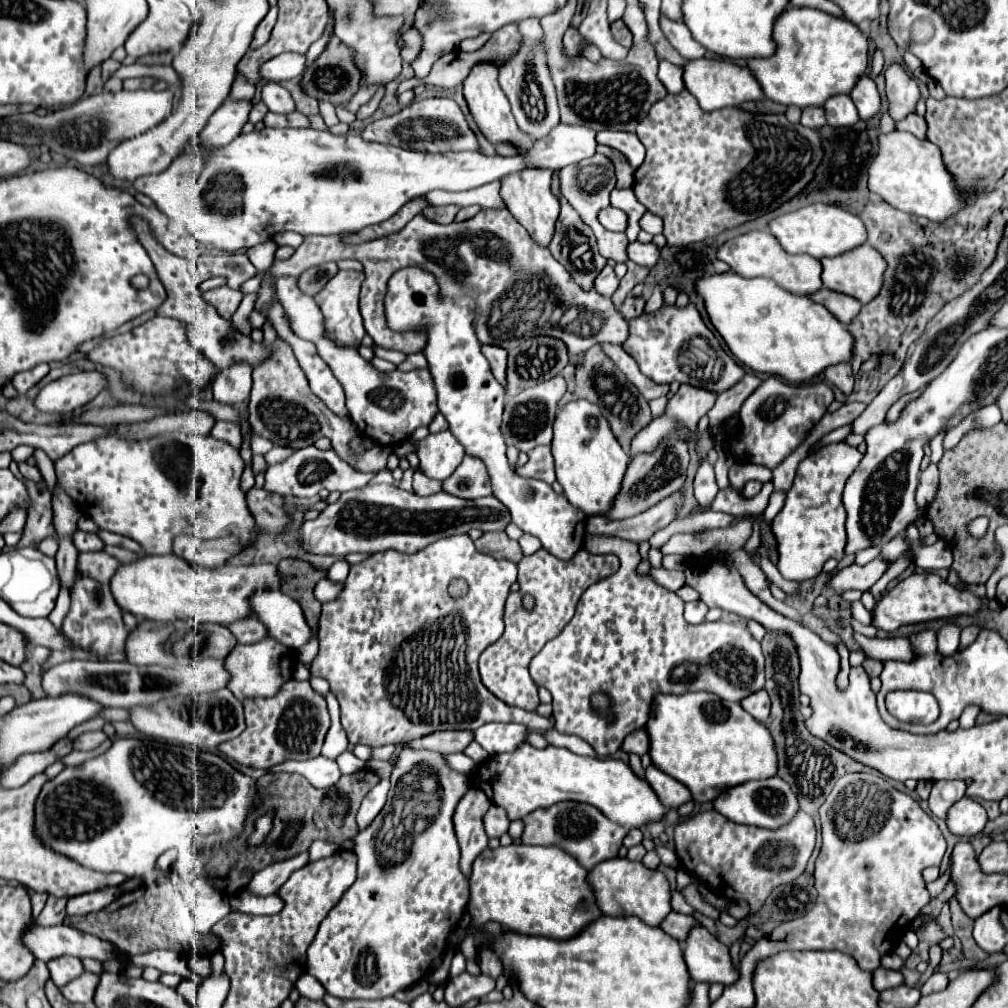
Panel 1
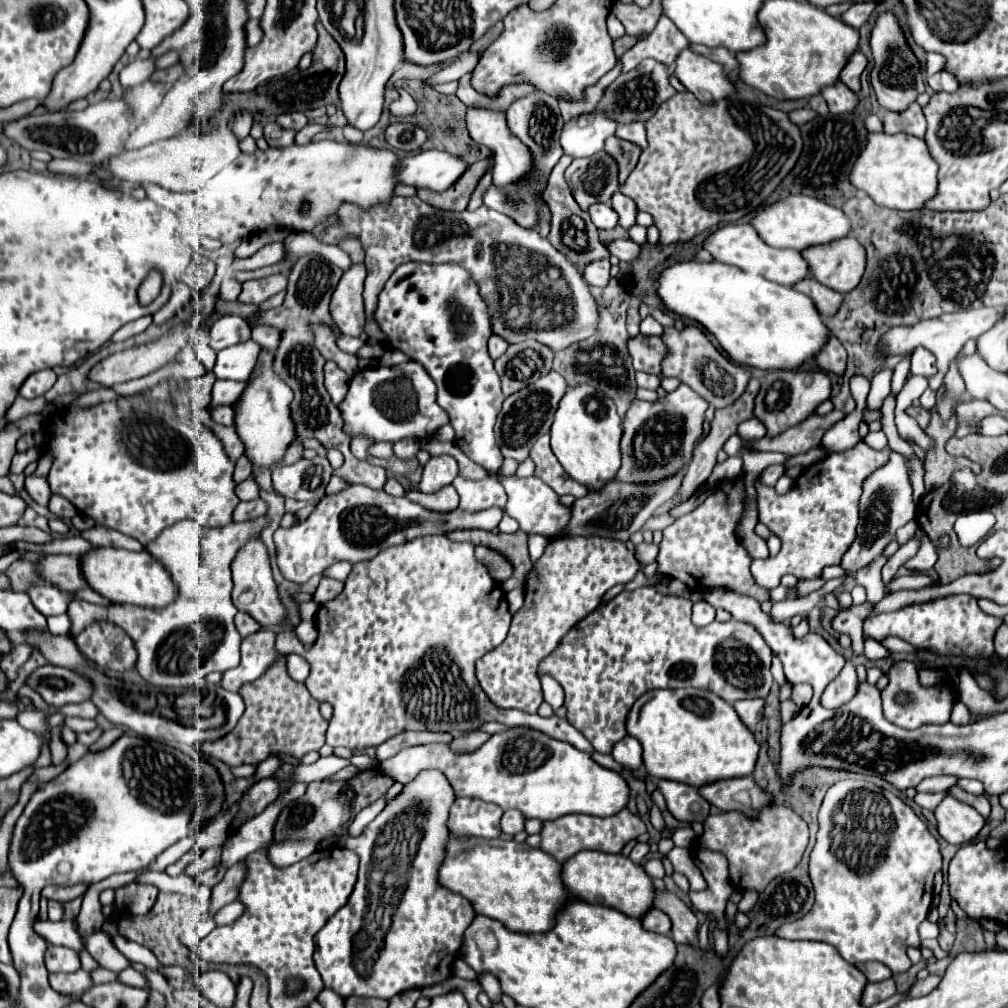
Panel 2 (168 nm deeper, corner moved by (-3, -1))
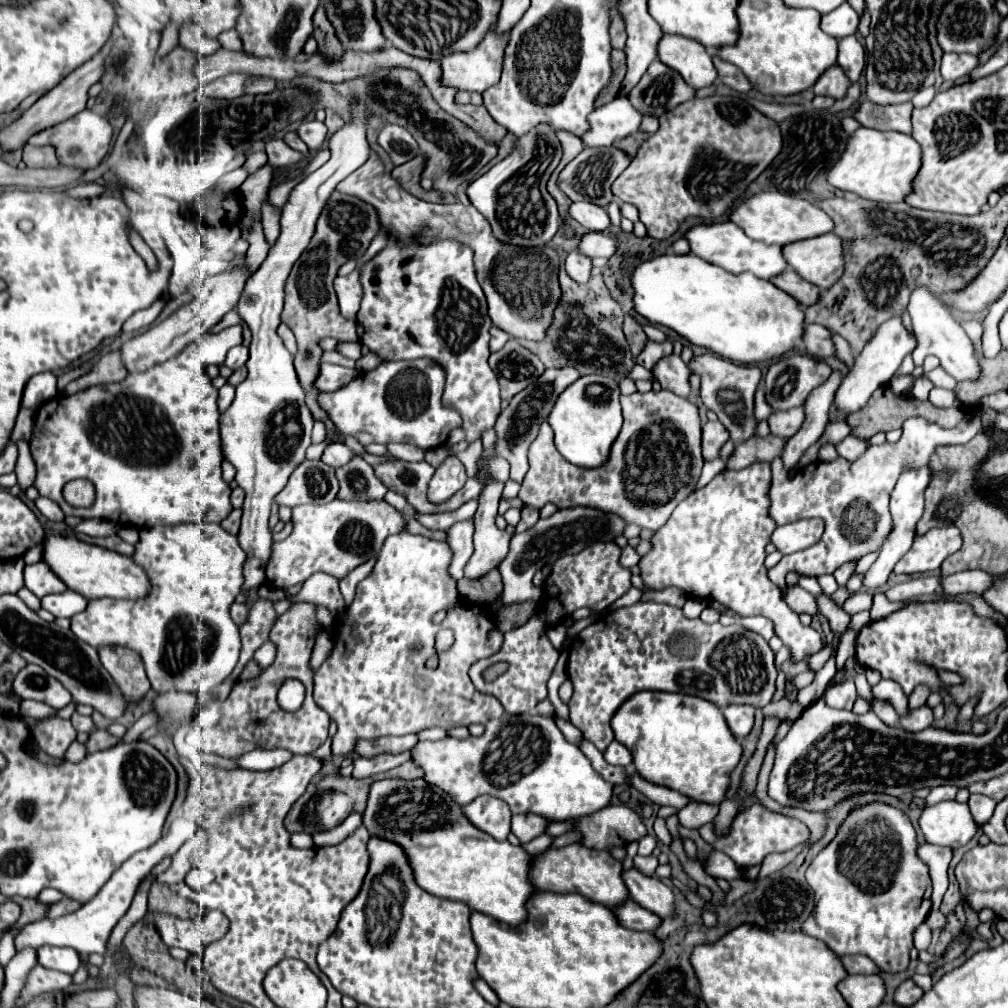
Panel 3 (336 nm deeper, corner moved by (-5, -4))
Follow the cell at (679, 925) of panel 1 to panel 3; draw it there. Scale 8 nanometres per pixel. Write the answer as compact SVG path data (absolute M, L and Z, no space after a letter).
M628 900L628 902L620 904L618 908L614 908L614 914L618 916L620 924L624 924L624 928L630 928L630 930L656 932L658 926L662 924L662 920L654 912L648 912L646 908L640 908L632 900Z

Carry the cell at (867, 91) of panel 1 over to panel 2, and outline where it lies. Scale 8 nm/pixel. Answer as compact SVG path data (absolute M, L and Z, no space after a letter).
M854 51L850 57L848 57L848 61L846 61L846 65L844 65L844 69L842 69L842 73L840 73L840 81L842 83L846 83L852 91L860 91L860 75L862 75L862 71L866 69L866 57L862 55L862 51Z

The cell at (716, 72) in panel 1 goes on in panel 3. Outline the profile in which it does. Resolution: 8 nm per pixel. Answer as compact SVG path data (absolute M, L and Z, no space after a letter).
M664 34L658 46L658 58L676 70L692 88L708 88L716 82L718 72L706 48L690 38L678 34Z

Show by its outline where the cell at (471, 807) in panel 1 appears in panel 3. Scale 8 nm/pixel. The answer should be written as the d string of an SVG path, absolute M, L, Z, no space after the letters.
M478 796L474 802L470 802L470 804L466 804L464 806L464 816L478 828L478 830L484 830L486 834L492 834L496 840L506 840L508 838L508 834L510 834L510 808L502 802L502 800L498 800L498 798L494 798L494 796Z

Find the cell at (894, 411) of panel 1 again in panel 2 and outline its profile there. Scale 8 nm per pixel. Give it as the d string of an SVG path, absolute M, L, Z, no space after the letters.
M986 307L986 309L972 309L972 311L958 311L958 313L948 313L948 315L940 315L934 319L926 319L926 321L918 321L914 325L898 325L898 327L890 327L878 341L876 347L876 357L878 359L886 359L892 355L906 355L912 353L916 347L926 347L936 355L936 363L938 363L938 373L936 377L930 379L930 389L940 389L944 375L948 373L948 367L952 363L952 359L960 353L960 349L964 347L964 343L968 339L976 339L982 333L986 333L994 321L998 321L998 317L1002 317L1002 309L996 307Z

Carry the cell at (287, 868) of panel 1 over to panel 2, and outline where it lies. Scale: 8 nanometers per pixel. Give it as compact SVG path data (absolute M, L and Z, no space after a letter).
M290 839L290 841L280 841L280 843L274 843L268 851L270 855L270 861L276 865L276 867L288 867L292 863L298 863L300 859L304 859L306 855L314 853L316 851L316 843L314 841L296 841L296 839Z

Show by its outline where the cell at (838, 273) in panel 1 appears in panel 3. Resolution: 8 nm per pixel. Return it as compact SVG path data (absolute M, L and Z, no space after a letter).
M832 232L788 244L788 248L784 246L784 258L792 270L822 290L832 288L832 284L840 280L846 264L842 240Z

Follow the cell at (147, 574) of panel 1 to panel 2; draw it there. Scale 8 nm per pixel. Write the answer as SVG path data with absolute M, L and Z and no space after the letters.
M94 547L88 553L84 553L80 561L82 561L82 577L86 579L86 583L112 603L162 607L170 605L170 599L174 599L176 585L172 583L166 569L146 551L130 553L114 547Z

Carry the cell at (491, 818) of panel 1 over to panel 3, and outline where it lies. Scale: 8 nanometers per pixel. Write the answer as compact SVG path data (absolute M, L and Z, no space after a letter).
M516 814L516 816L512 816L512 834L516 834L518 840L522 844L526 844L532 838L544 834L546 824L548 822L536 814Z

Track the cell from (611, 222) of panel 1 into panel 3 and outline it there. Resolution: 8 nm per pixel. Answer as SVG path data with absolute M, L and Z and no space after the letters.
M574 202L570 206L570 214L572 218L594 232L604 232L610 228L610 216L606 212L606 208L600 208L596 204L588 204L588 202Z

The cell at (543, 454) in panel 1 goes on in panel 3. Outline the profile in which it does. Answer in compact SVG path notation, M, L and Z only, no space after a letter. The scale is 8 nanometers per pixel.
M670 390L620 396L624 426L610 458L602 468L584 470L568 464L554 446L554 434L548 422L540 426L538 438L528 452L530 470L522 482L518 498L542 508L552 502L558 508L592 506L622 516L628 524L658 530L670 518L672 510L694 490L700 470L700 416L698 406Z

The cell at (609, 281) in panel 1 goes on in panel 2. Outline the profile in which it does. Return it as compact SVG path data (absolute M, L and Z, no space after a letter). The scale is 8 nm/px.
M598 259L598 261L592 261L590 265L586 265L582 275L584 275L586 283L590 283L594 287L602 287L610 279L608 271L610 271L610 261L608 259Z

